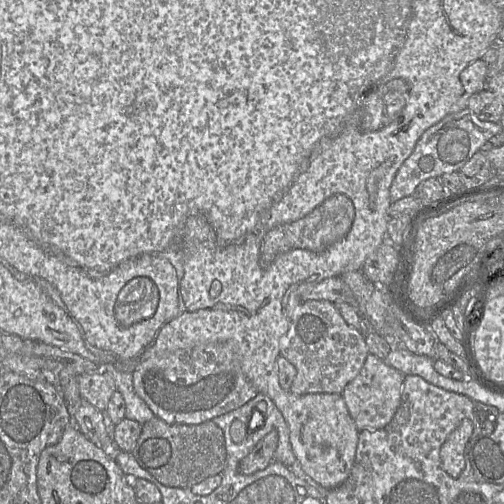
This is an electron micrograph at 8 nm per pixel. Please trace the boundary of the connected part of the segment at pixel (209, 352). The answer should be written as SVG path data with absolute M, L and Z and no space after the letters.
M225 342L197 344L140 363L132 374L133 387L155 416L169 424L198 425L233 411L259 394L243 372L239 356Z

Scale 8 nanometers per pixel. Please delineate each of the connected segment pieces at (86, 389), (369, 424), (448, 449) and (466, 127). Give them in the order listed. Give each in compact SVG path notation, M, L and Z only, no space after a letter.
M99 369L97 372L78 375L77 380L81 398L104 412L117 390L112 376Z
M368 353L358 375L346 385L341 395L356 427L361 430L378 430L390 423L400 402L404 375L384 360Z
M462 420L440 448L442 467L452 477L458 477L464 470L464 449L471 438L472 431L471 421Z
M469 108L445 116L425 130L411 155L398 169L389 190L391 203L413 195L418 184L426 179L458 172L488 139L502 129L500 121L483 121Z

